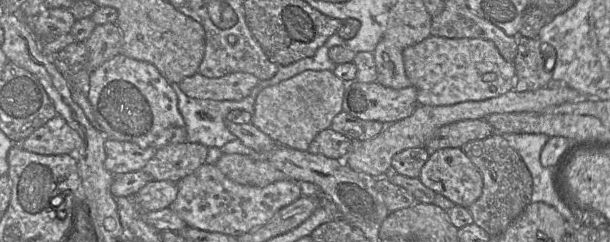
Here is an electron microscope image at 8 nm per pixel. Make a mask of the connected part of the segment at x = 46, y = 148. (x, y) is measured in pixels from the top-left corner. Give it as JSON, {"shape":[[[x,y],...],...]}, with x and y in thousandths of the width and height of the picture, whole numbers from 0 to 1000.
{"shape":[[[95,471],[33,587],[38,616],[67,640],[123,640],[133,595],[126,541]]]}

